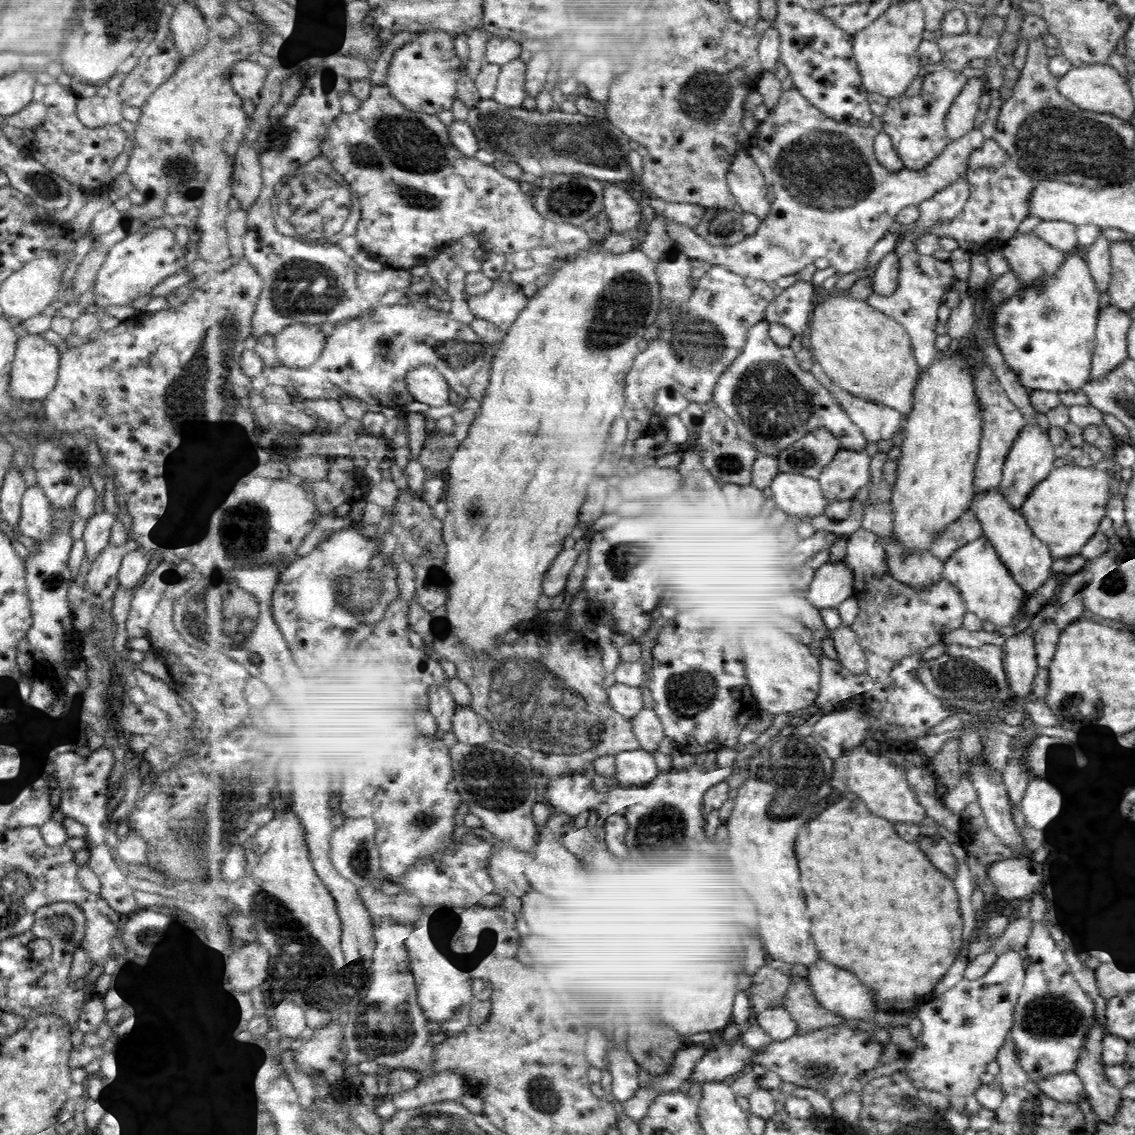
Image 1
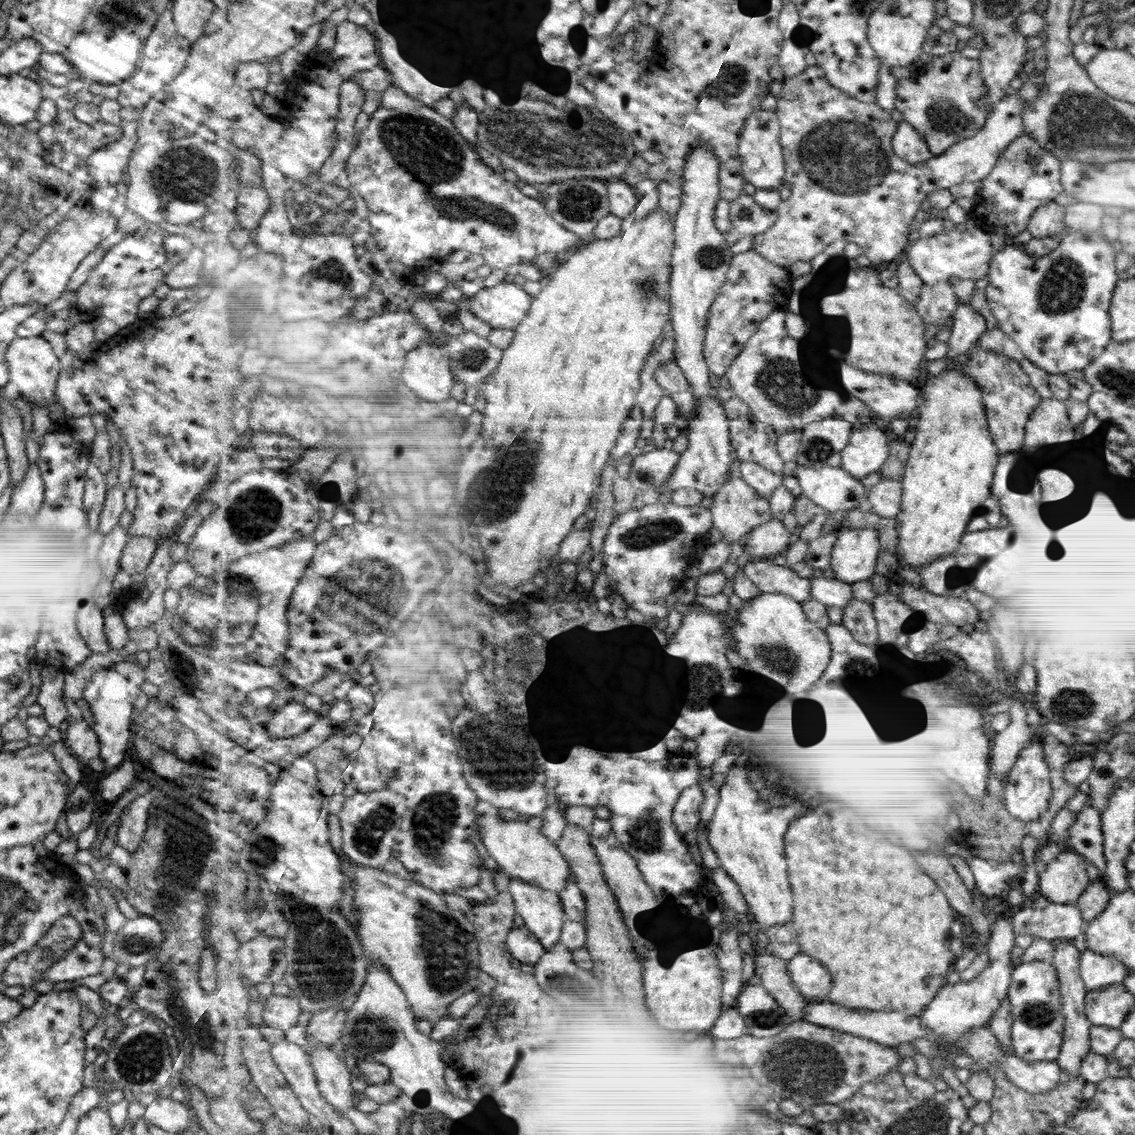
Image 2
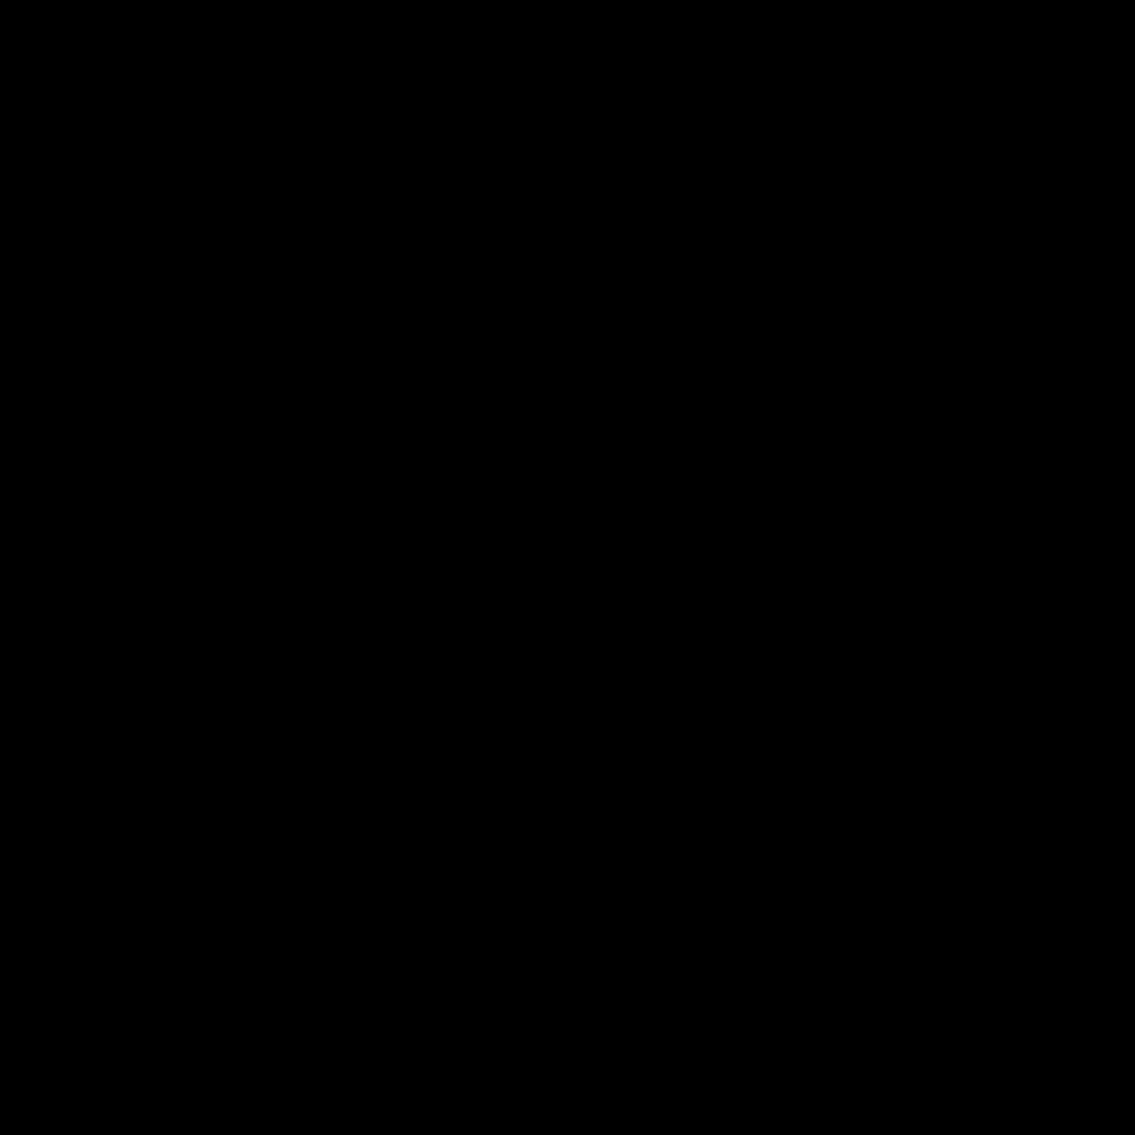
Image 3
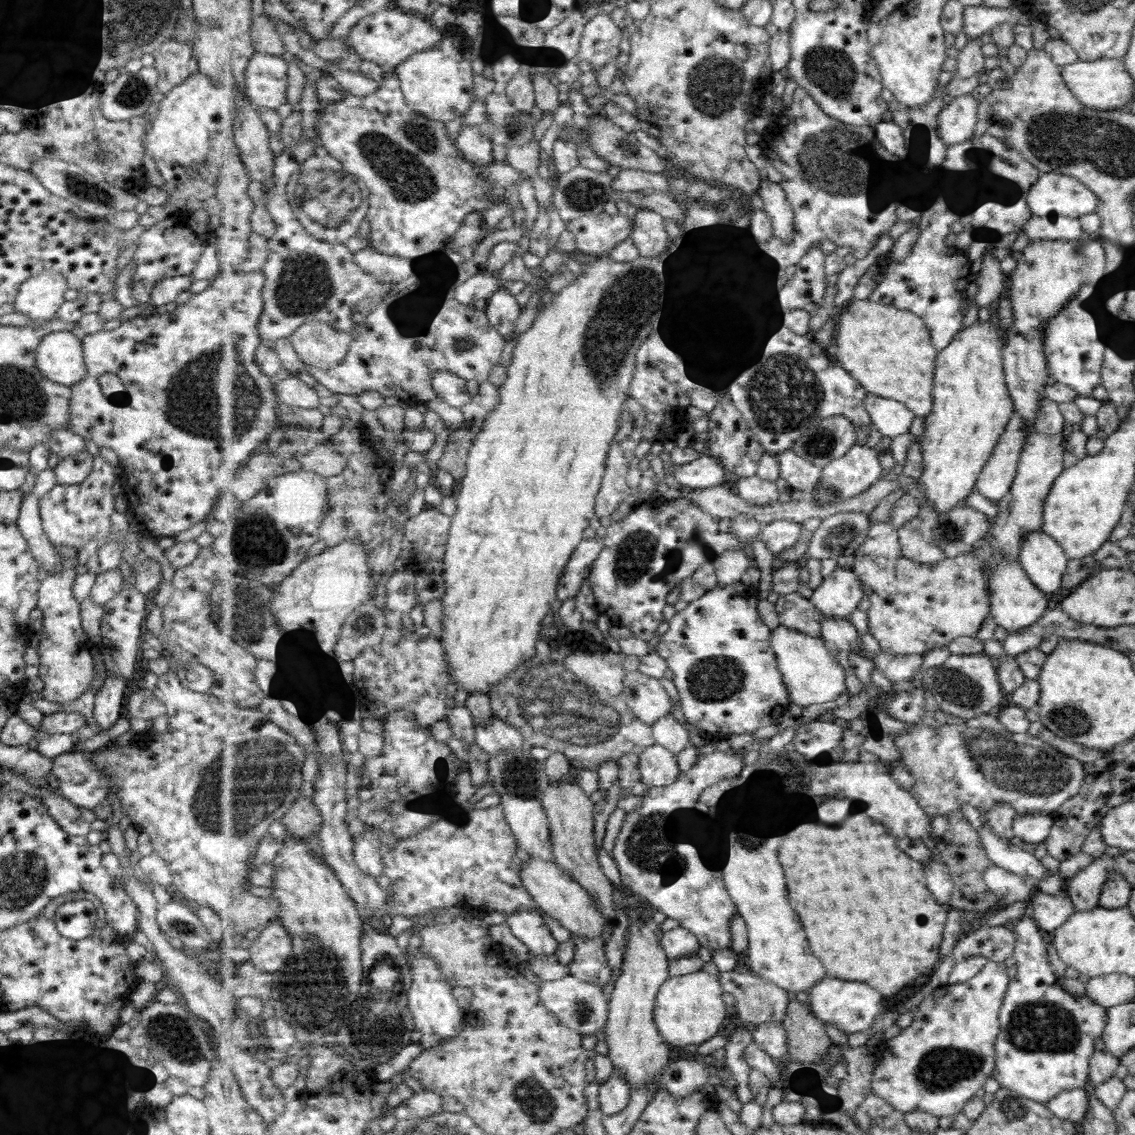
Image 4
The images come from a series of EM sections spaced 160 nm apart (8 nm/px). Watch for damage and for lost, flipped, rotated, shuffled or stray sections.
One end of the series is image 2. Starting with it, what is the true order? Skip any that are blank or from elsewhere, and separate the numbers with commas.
2, 1, 4

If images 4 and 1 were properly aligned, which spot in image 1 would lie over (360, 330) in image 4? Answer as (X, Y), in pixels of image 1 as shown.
(346, 337)

